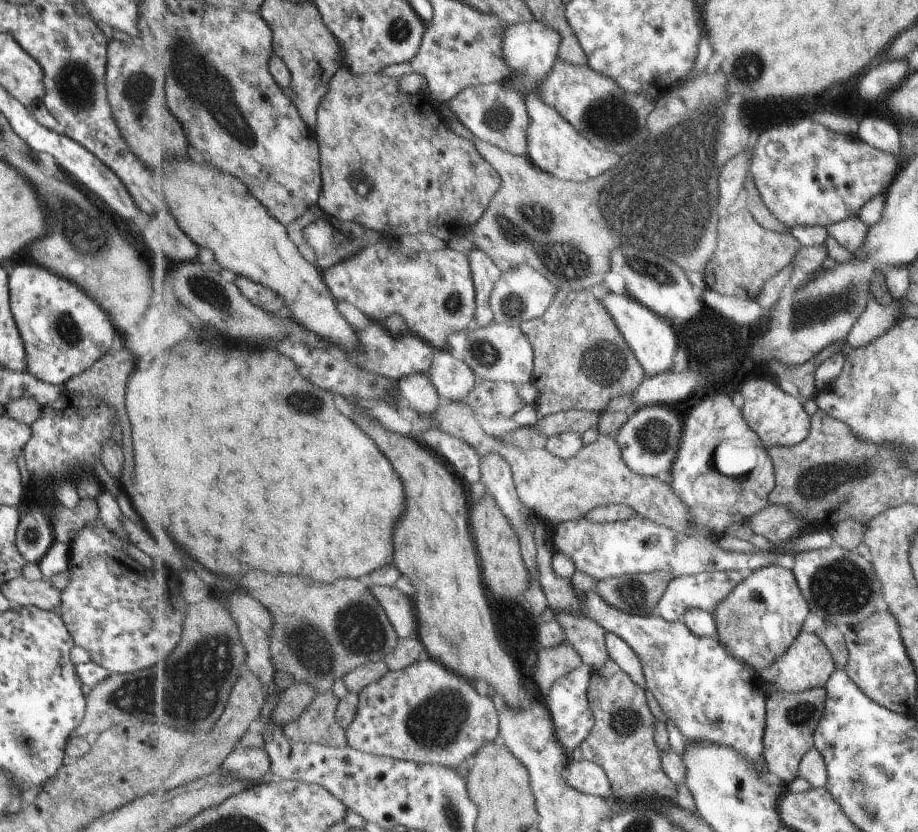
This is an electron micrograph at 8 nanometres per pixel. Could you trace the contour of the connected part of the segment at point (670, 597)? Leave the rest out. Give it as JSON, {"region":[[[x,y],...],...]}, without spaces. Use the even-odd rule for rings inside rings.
{"region":[[[707,571],[704,573],[697,573],[694,575],[683,575],[674,577],[670,585],[666,588],[666,592],[659,599],[657,605],[657,613],[663,615],[668,621],[681,621],[687,609],[697,607],[708,610],[714,614],[716,606],[721,601],[726,601],[730,598],[732,590],[743,580],[747,574],[740,573],[739,571]]]}

